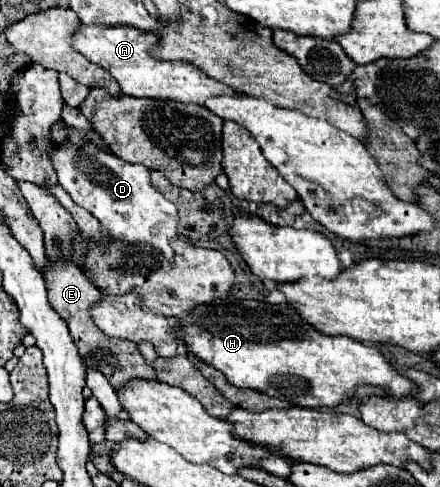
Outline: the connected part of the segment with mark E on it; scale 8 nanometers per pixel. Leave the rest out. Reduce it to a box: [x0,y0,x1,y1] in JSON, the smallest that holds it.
[43,262,155,390]

